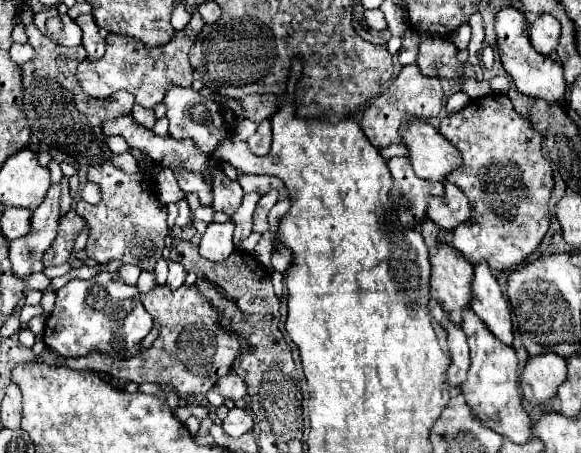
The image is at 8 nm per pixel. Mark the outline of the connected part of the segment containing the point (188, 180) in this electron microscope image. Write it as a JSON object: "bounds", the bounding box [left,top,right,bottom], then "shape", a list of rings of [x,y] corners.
{"bounds":[173,168,211,204],"shape":[[[173,168],[173,174],[183,192],[195,192],[199,196],[201,204],[211,204],[211,188],[203,182],[203,178],[199,174],[183,170],[183,168]]]}

